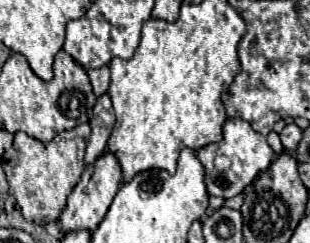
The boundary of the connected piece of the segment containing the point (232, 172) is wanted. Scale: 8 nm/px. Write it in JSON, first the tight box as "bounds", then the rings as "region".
{"bounds":[197,118,275,198],"region":[[[227,118],[223,124],[223,140],[217,144],[203,146],[197,152],[201,164],[205,166],[205,184],[211,196],[221,196],[221,198],[233,198],[243,192],[245,186],[249,186],[259,172],[267,170],[275,152],[267,144],[265,136],[257,134],[249,122],[241,118]]]}

